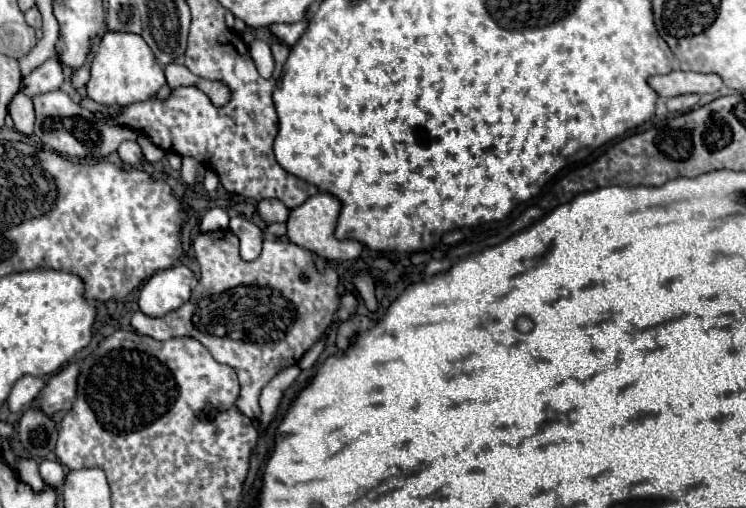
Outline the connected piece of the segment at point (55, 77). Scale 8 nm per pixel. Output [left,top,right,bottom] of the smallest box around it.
[23,59,63,97]

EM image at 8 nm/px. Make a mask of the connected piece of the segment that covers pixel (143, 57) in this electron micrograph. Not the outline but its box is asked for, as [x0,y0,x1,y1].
[87,33,165,107]

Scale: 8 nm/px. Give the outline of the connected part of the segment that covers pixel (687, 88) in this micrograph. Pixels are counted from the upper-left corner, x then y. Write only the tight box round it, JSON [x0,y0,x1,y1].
[649,71,723,97]

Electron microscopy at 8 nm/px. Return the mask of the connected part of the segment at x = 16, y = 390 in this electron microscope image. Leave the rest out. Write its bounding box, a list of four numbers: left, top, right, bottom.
[7,375,45,413]

